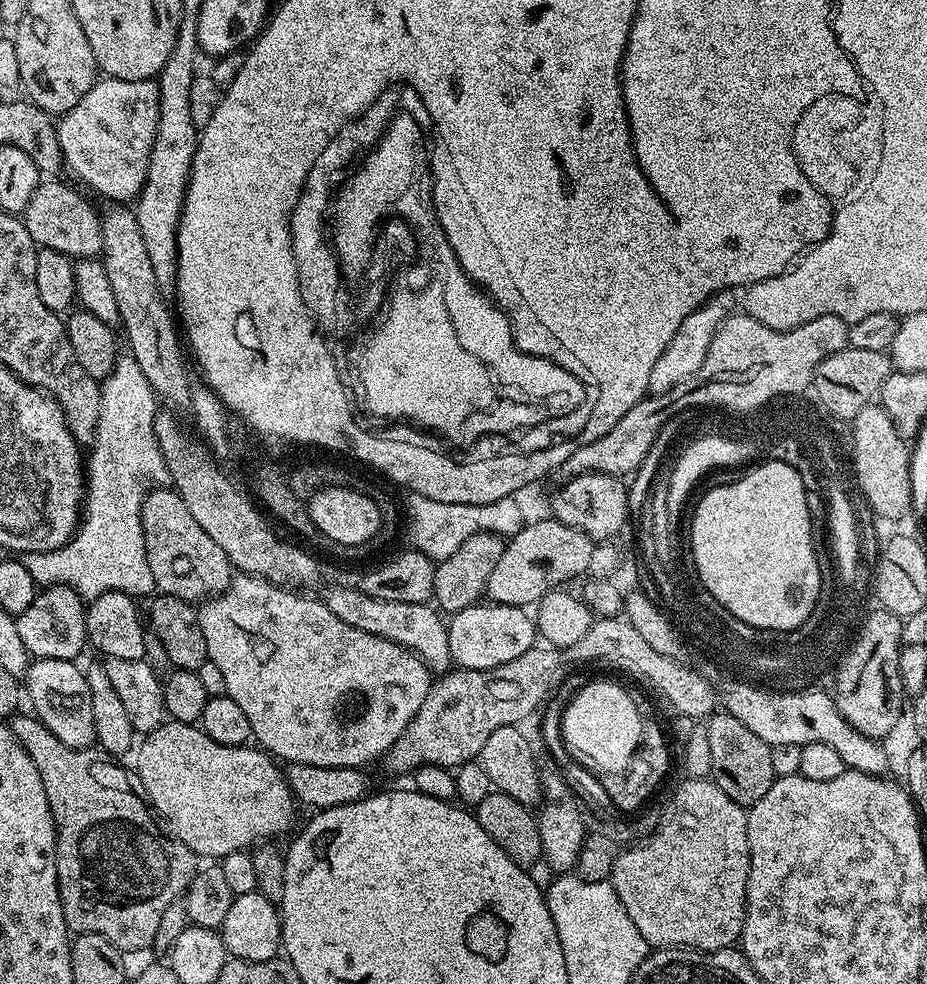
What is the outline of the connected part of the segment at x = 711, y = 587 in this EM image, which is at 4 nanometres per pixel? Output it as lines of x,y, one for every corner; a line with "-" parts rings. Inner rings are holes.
769,459
769,464
760,464
753,472
745,474
741,480
725,483
721,488
714,488
706,493
708,501
705,508
695,505
692,512
692,560
696,563
695,574
698,580
704,584
710,592
730,612
736,615
744,623
754,628
764,628
770,631
790,631
802,625
810,618
811,611
819,600
820,570
819,560
816,557
815,546
812,543
812,523
814,512
808,509
808,497
810,492
803,484
803,475
795,468
784,464
780,460

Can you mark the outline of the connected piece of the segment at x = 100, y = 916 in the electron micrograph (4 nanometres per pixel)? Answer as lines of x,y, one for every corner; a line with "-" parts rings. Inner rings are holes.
24,715
11,717
10,727
42,778
56,823
58,890
69,933
102,934
102,938
109,940
124,954
136,952
139,948
147,949
158,934
158,922
166,906
181,899
195,878
198,871
196,853
190,850
190,846
173,839
162,827
152,805
148,803
146,786
142,786
139,772
115,764
112,761
115,759
95,747
66,746
58,742
58,738
54,738
54,734
50,734
48,727
35,715

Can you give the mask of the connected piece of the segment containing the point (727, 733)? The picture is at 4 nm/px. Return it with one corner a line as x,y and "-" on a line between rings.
717,710
707,717
706,727
710,738
710,751
714,766
711,779
716,781
728,797
741,806
750,806
770,790
770,786
776,781
774,774
774,761
770,759
772,745
762,742
754,730
746,730
738,718
734,718
728,712

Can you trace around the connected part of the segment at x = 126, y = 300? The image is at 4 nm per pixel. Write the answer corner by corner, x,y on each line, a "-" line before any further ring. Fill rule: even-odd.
108,202
103,206
105,208
102,208
100,217
102,263
115,301
118,302
120,324
130,346
129,353
138,362
163,409
173,414
181,414
182,411
185,413
192,406
192,380
188,378
182,354
184,348
173,311
171,314
165,305
165,297
162,296
154,270
151,269
137,216
129,205
120,202

